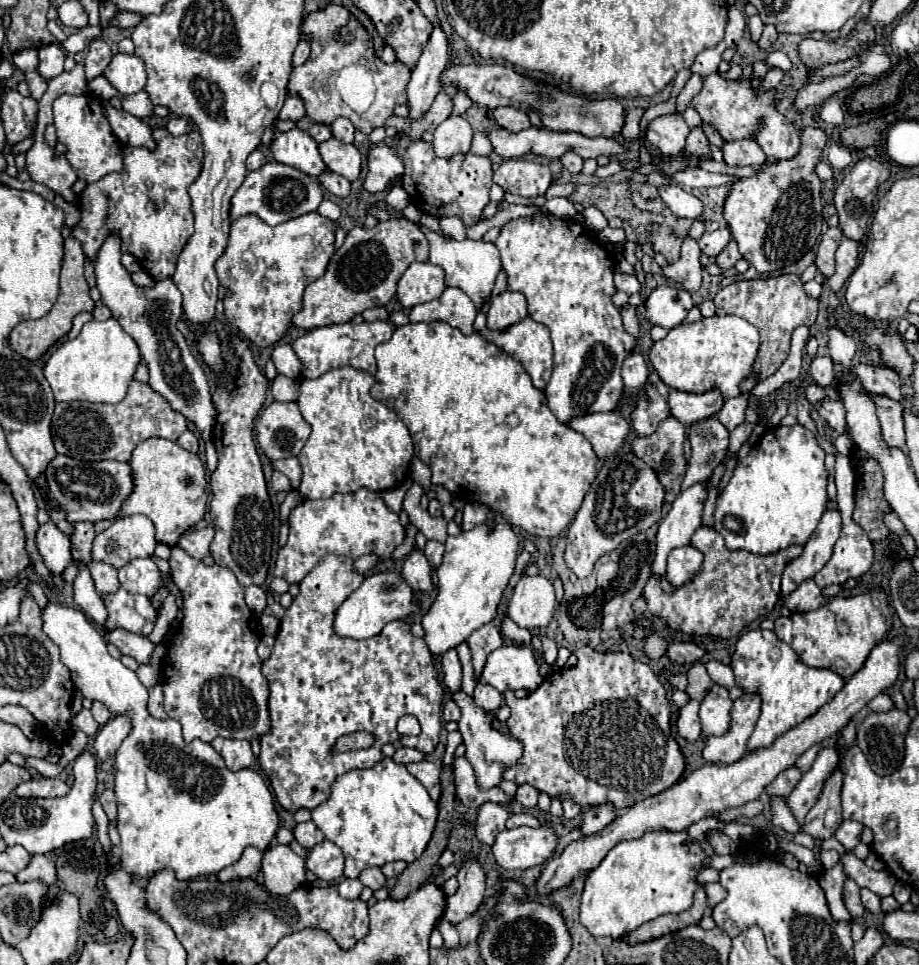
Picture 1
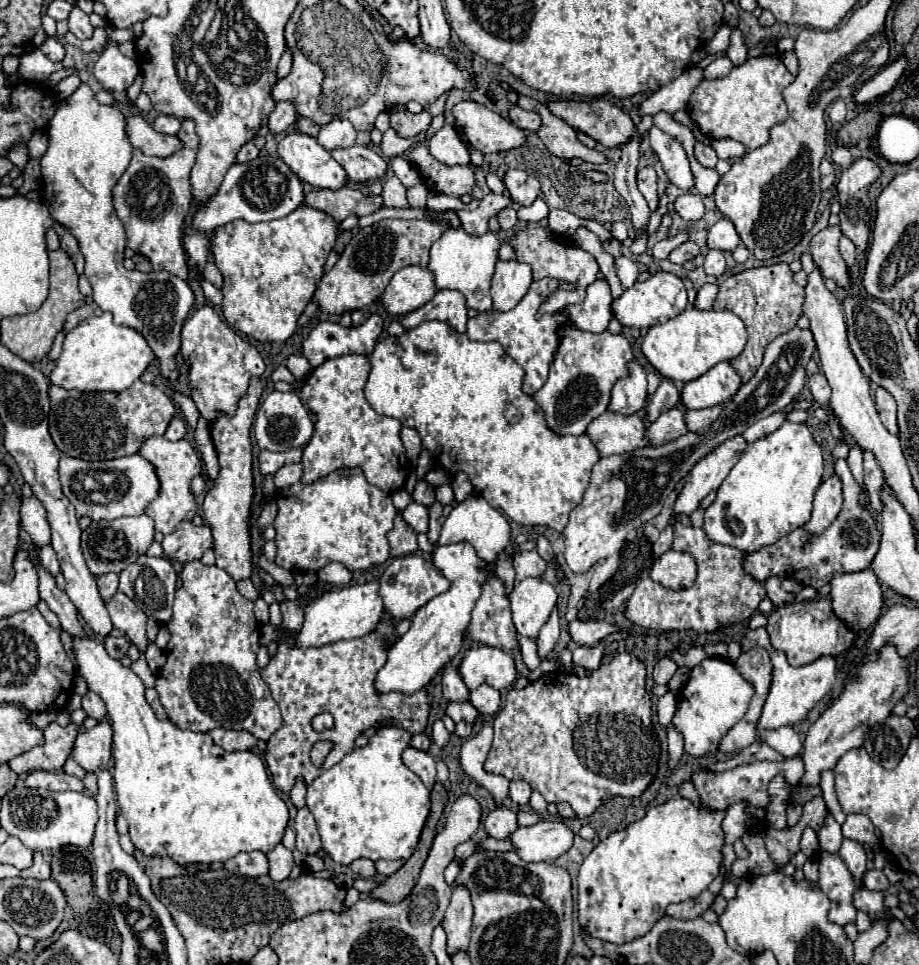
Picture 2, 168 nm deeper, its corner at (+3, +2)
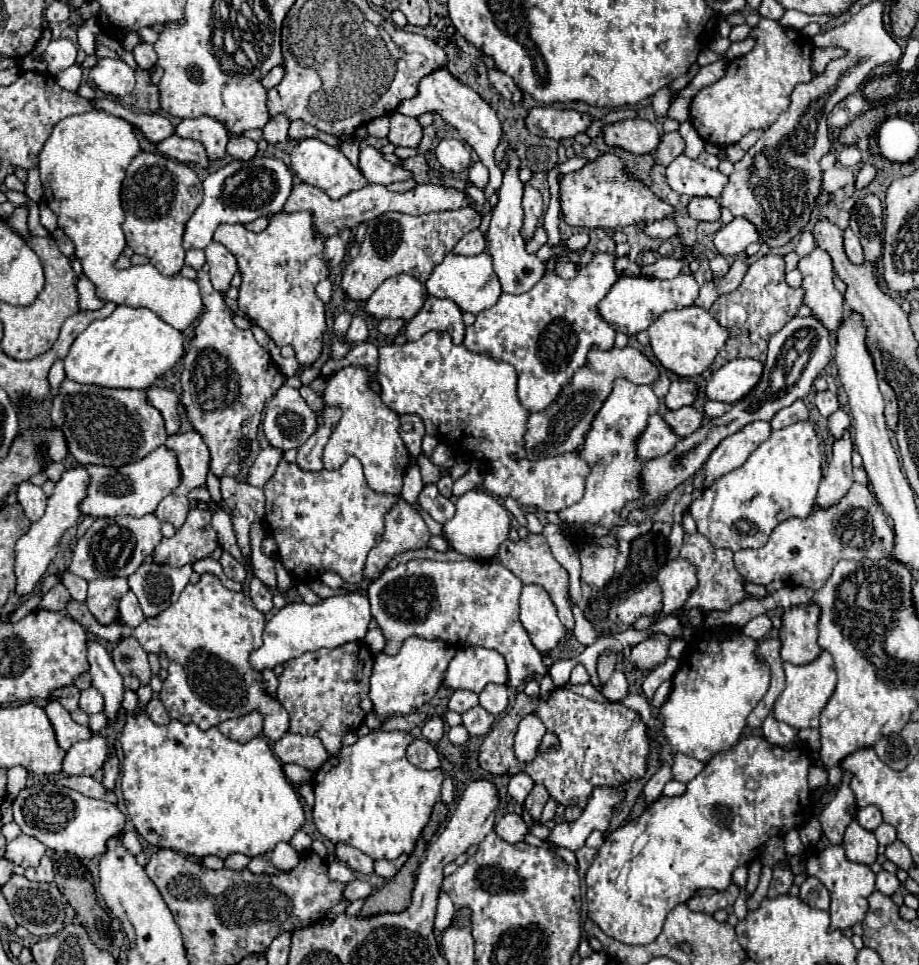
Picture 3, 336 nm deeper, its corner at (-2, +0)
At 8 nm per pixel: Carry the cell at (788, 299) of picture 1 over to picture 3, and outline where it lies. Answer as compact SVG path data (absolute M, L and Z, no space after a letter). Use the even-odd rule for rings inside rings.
M766 254L758 258L746 272L742 284L730 292L722 294L710 308L710 314L730 332L726 344L714 358L710 372L718 370L726 362L734 358L754 358L764 360L768 350L768 340L776 332L780 332L798 312L802 306L804 290L802 288L790 288L784 280L784 260L776 254Z

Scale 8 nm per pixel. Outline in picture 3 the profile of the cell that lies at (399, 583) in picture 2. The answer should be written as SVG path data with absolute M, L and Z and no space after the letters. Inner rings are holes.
M410 560L388 568L380 578L368 586L370 612L382 630L386 644L384 654L394 656L402 642L410 636L426 640L442 640L452 648L482 646L500 652L506 658L508 682L506 686L518 688L534 674L548 674L540 652L530 642L520 618L518 598L522 582L502 564L462 560L462 562L436 562L436 560ZM412 590L420 600L420 612L406 604L398 594Z

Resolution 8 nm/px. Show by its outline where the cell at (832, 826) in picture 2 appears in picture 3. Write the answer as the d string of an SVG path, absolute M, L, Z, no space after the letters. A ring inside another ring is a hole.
M844 774L842 784L838 788L838 794L830 800L828 806L824 806L822 812L818 812L818 820L822 824L822 832L826 834L826 838L832 844L840 844L842 842L844 830L854 820L854 814L858 810L858 806L854 802L854 792L848 786L850 778L852 778L852 774Z

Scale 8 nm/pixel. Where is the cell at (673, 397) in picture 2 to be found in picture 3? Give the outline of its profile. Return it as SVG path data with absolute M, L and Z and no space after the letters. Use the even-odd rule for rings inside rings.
M678 378L670 384L670 392L666 394L664 402L670 410L676 410L676 408L682 408L682 406L690 406L694 404L696 400L696 390L698 390L698 384L688 380L688 378Z

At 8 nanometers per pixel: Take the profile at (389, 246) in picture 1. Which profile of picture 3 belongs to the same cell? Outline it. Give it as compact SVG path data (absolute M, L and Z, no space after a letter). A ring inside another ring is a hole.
M462 208L452 212L434 212L422 216L408 216L402 212L386 212L368 222L368 232L360 244L360 254L346 266L342 276L342 288L352 300L368 300L374 290L390 276L410 274L418 282L426 284L434 266L458 244L458 240L480 226L482 216L474 208Z

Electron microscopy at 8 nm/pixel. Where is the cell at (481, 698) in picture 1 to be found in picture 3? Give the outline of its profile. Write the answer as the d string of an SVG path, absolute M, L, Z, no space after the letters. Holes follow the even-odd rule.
M488 684L482 692L480 692L480 706L486 708L490 714L498 716L506 710L508 706L508 692L504 684Z

